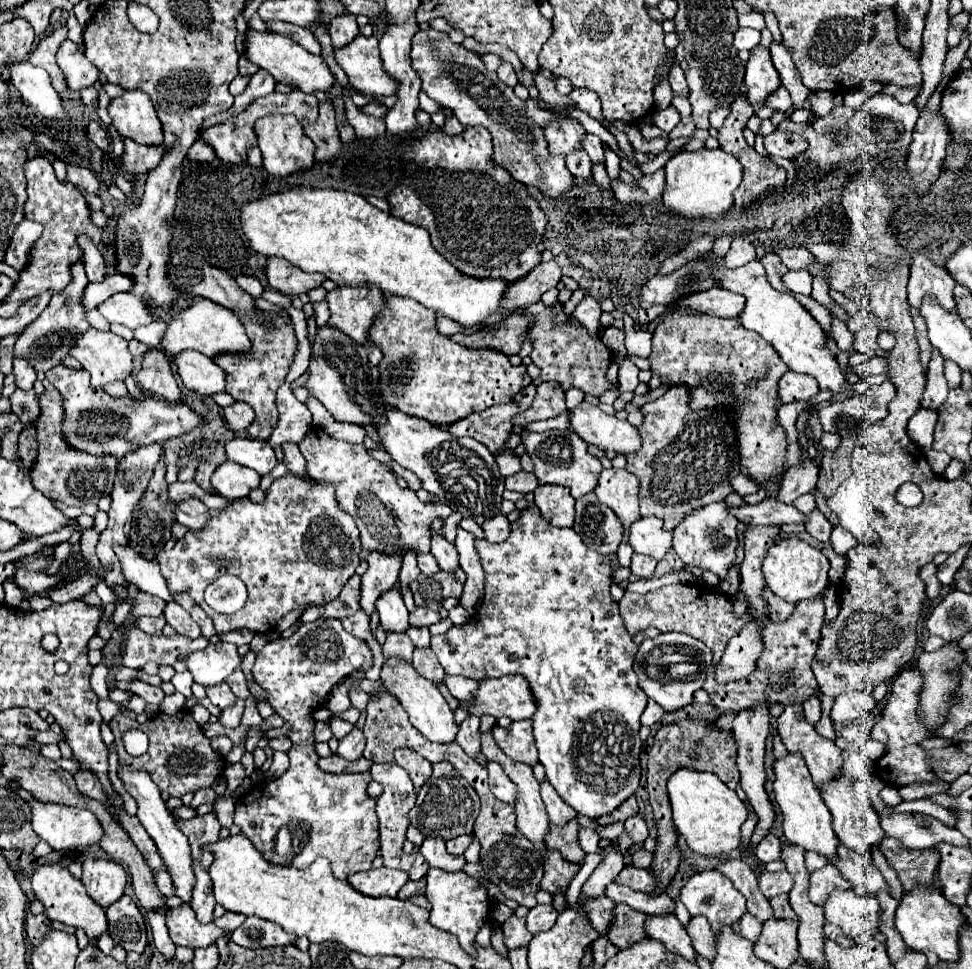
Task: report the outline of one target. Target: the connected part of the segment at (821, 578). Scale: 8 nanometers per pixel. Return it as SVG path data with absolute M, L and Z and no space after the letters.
M785 538L777 544L773 544L769 550L767 550L767 556L763 560L763 576L765 576L765 584L767 588L781 596L783 600L791 602L791 604L797 604L805 598L815 598L819 596L829 580L827 580L827 570L829 570L829 560L823 556L823 552L819 548L813 548L809 546L807 542L799 540L799 538Z

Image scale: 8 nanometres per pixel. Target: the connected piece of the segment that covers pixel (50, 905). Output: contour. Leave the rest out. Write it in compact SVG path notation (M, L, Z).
M59 864L37 866L33 876L31 876L31 884L33 884L33 890L35 890L37 898L45 906L47 918L57 920L61 924L73 924L73 926L83 928L85 934L89 936L89 940L95 940L95 936L107 932L107 918L105 918L103 908L87 896L81 880L73 878L71 872L65 866L59 866Z

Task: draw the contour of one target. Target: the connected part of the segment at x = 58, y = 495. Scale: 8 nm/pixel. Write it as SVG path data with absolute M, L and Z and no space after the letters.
M43 380L45 392L39 396L39 408L41 416L35 422L37 430L37 442L39 442L39 456L31 468L31 480L35 490L43 492L49 500L59 500L67 506L83 506L83 504L97 504L103 496L111 494L113 480L117 472L117 460L115 458L97 458L85 452L75 452L63 444L61 436L61 424L63 424L63 398L59 396L59 390L49 382Z

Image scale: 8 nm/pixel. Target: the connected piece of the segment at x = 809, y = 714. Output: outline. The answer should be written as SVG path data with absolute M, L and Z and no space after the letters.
M817 698L809 700L803 704L803 710L805 710L805 718L811 722L811 724L817 724L819 718L821 718L821 702Z

